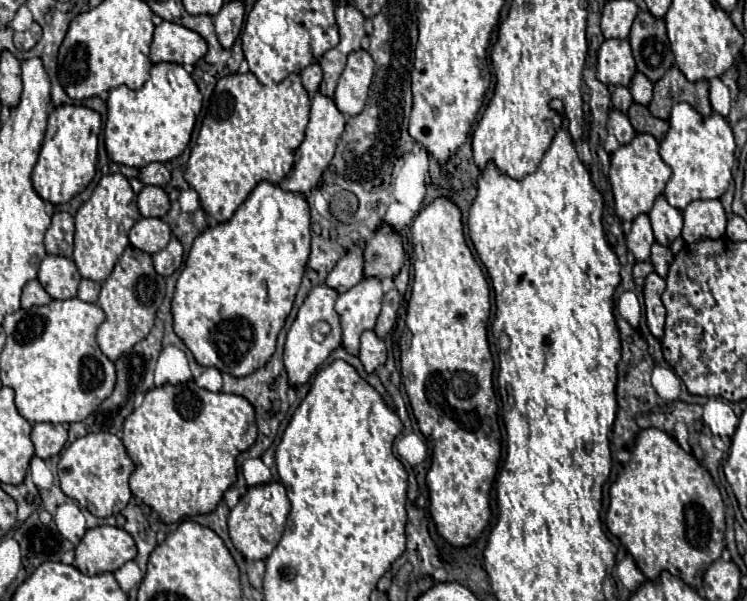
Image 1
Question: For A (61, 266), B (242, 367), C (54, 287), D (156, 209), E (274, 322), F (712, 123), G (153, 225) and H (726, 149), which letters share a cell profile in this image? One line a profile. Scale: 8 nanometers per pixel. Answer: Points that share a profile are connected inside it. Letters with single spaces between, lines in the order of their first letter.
A C
B E
D
F H
G

